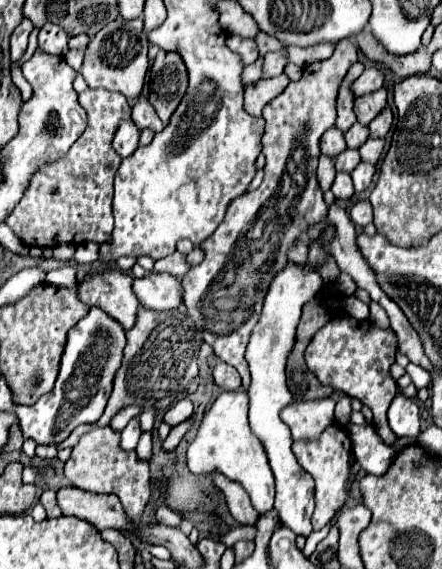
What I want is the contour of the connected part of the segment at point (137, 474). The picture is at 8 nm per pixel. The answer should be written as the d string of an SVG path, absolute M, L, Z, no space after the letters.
M94 427L92 431L84 433L80 441L74 445L70 459L64 467L66 477L72 481L74 487L92 491L92 493L114 493L130 521L136 521L148 499L150 499L150 469L146 461L138 461L134 451L120 449L120 433L112 431L110 427Z

